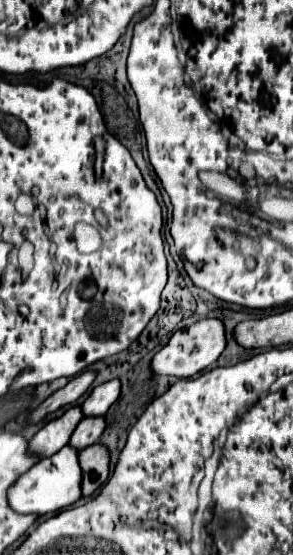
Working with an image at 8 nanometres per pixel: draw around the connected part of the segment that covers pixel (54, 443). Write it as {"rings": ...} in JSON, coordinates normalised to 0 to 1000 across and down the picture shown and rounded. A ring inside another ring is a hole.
{"rings":[[[242,732],[215,750],[160,760],[99,793],[99,818],[119,818],[133,829],[147,829],[147,825],[167,825],[181,814],[208,811],[235,796],[249,775],[256,775],[256,768],[270,764],[276,753],[283,753],[276,735]]]}

